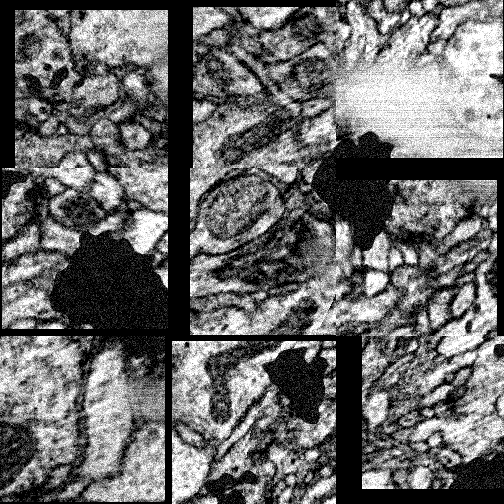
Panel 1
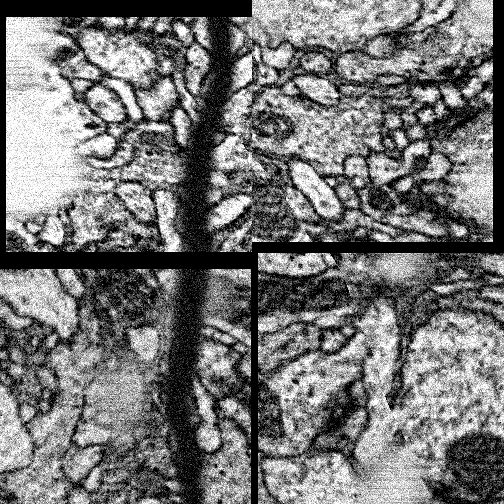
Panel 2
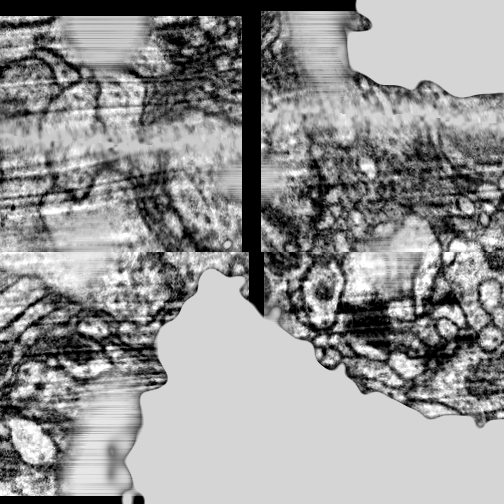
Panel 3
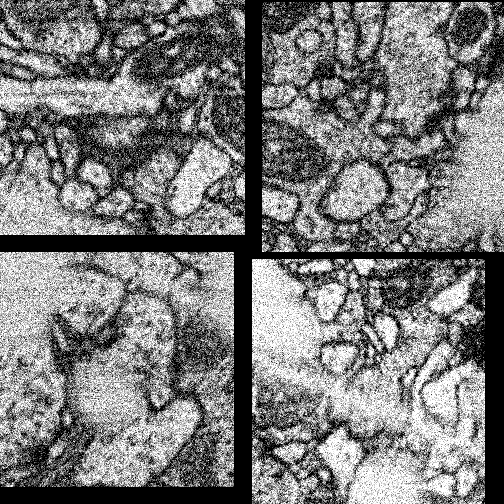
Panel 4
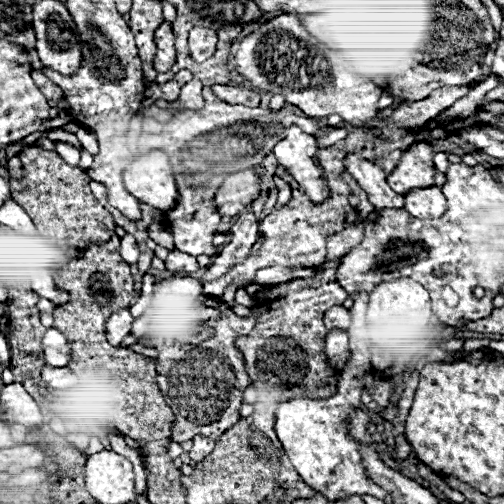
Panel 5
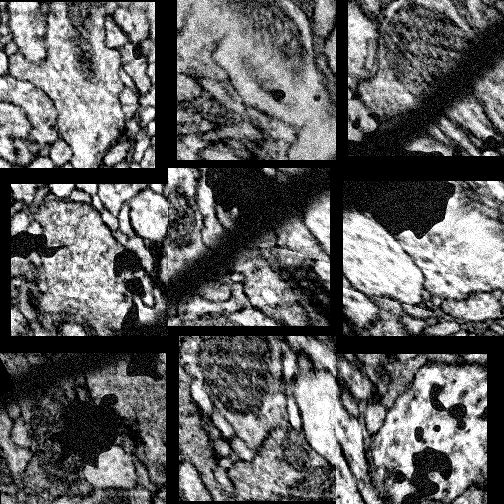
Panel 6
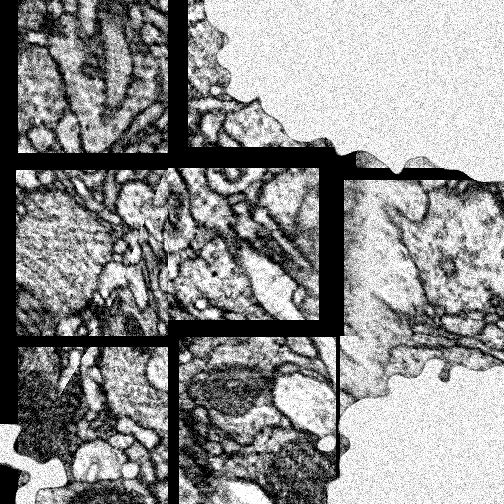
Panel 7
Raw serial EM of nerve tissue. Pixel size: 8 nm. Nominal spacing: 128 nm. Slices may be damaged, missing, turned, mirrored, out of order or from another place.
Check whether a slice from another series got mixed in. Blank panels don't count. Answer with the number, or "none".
none

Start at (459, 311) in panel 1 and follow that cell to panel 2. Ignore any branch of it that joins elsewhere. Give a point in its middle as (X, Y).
(71, 281)

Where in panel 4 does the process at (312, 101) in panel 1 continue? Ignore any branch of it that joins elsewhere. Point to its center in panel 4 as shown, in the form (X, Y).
(283, 95)

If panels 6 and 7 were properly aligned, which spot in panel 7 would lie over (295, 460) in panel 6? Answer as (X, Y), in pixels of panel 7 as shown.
(278, 440)

